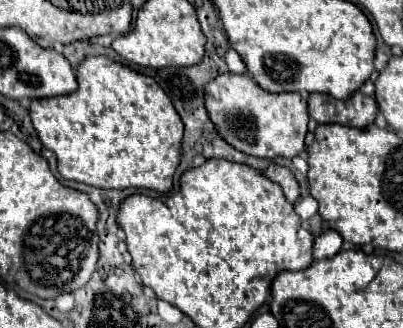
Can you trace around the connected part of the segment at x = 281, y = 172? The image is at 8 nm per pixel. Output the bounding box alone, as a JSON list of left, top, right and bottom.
[265,164,301,204]

